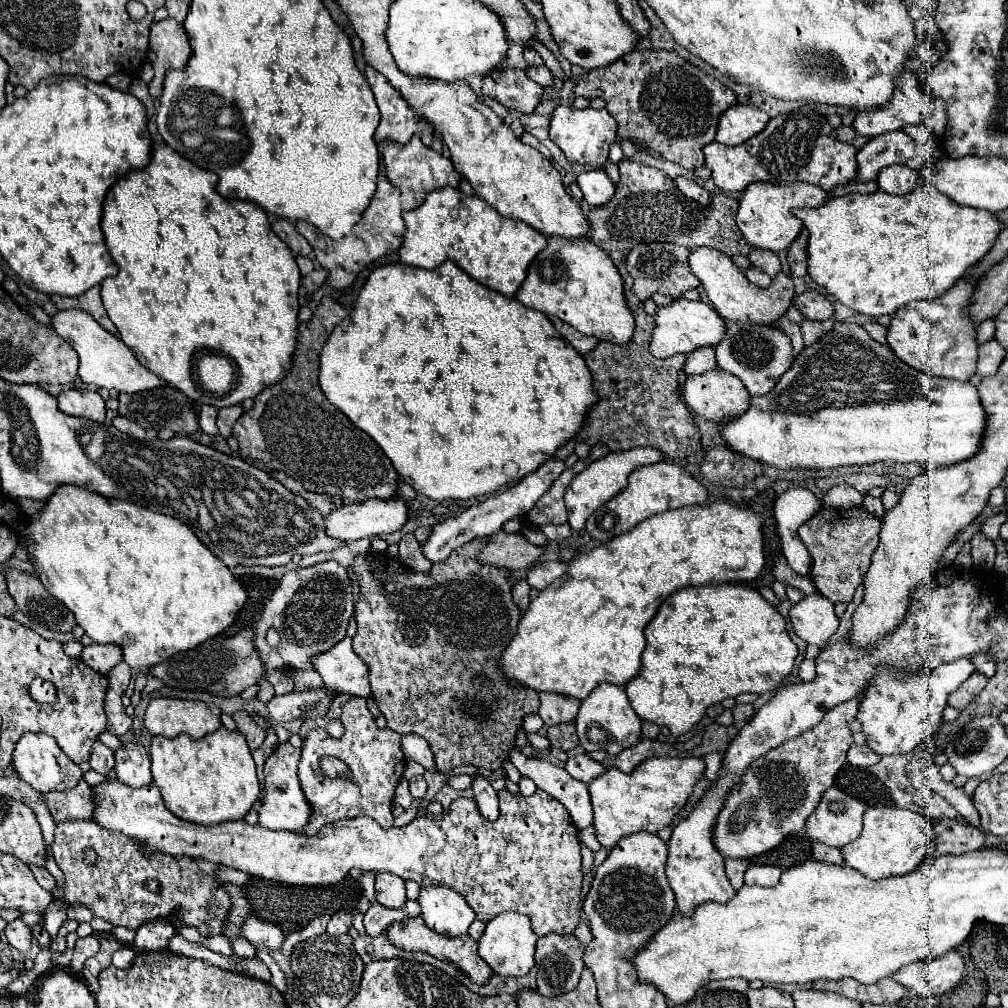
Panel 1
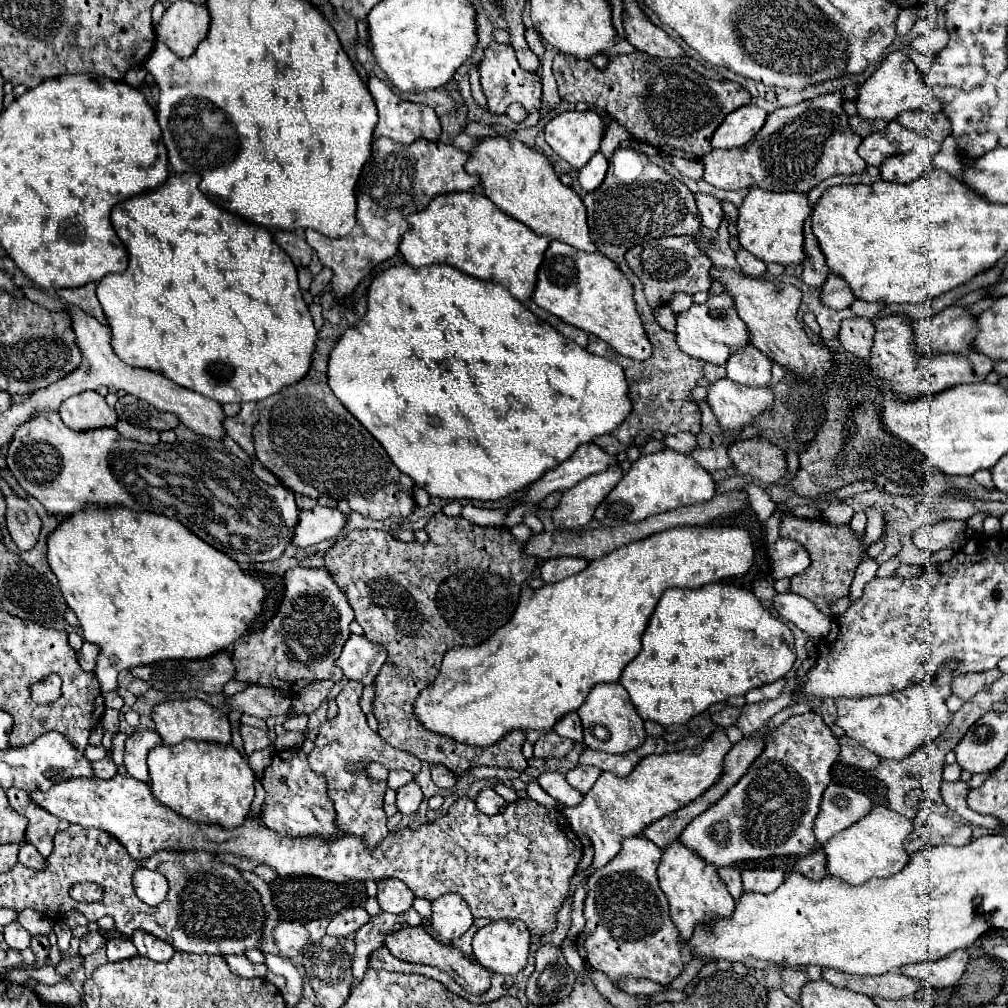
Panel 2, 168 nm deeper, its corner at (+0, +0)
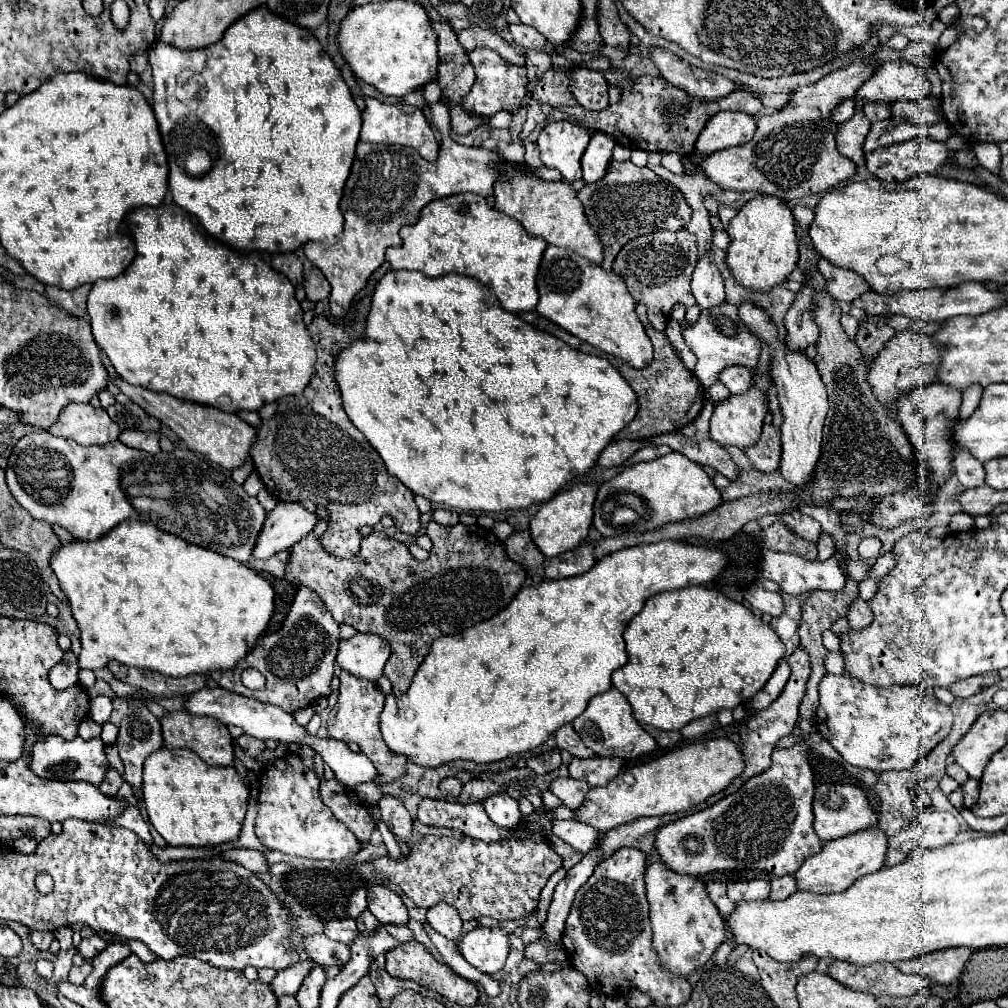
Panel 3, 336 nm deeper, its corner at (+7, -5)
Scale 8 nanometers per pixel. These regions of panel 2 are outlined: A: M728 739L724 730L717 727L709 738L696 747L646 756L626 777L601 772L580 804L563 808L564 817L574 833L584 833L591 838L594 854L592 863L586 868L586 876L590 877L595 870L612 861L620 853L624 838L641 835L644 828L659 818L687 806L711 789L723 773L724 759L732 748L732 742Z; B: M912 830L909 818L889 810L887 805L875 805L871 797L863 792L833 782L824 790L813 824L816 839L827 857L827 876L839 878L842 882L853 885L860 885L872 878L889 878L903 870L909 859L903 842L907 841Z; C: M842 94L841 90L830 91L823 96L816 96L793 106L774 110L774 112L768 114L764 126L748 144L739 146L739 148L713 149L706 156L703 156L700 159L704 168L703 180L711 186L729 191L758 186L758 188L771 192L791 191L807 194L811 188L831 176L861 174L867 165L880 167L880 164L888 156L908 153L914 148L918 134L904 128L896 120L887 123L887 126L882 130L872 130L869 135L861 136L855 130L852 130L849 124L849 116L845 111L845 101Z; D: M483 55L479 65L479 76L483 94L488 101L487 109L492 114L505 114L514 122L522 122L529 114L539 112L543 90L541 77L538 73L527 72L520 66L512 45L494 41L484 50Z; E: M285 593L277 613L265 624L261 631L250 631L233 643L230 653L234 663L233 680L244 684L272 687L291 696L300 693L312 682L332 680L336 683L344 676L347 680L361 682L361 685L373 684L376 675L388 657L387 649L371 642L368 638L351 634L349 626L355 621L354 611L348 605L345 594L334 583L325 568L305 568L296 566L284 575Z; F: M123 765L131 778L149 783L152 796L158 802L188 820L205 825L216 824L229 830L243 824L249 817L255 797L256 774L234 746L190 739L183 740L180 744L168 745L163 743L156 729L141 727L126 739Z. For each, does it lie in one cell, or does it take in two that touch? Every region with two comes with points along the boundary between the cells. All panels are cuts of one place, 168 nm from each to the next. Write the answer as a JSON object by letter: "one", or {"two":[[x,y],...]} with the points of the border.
{"A":"one","B":{"two":[[874,804],[868,813],[845,829],[835,833],[821,845]]},"C":{"two":[[863,136],[856,150],[857,154],[867,164]]},"D":{"two":[[505,113],[505,110],[516,101],[528,114]]},"E":{"two":[[351,634],[344,642],[335,660],[335,664],[344,675]]},"F":{"two":[[162,743],[156,745],[147,754],[146,764],[149,782]]}}

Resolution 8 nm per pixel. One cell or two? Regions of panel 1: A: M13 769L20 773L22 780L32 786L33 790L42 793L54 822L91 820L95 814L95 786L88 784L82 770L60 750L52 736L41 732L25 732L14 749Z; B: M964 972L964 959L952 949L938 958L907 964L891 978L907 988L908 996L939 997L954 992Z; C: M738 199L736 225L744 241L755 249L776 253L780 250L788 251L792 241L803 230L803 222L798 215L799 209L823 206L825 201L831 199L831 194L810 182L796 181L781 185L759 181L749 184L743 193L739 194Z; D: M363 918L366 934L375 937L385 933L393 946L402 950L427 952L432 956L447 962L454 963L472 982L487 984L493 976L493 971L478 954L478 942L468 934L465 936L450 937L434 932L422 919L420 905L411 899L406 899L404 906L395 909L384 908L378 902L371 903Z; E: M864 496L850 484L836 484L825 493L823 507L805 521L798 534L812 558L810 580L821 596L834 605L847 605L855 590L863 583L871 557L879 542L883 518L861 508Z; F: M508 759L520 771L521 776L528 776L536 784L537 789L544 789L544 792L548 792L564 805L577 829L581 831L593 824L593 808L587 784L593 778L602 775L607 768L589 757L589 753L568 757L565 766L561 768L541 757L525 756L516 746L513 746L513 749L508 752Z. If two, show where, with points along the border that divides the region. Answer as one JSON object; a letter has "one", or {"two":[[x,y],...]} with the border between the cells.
{"A":{"two":[[82,776],[77,784],[70,789],[62,791],[51,790],[42,793]]},"B":"one","C":"one","D":{"two":[[421,915],[394,921],[386,928],[385,932]]},"E":{"two":[[823,507],[842,508],[860,507]]},"F":{"two":[[563,768],[575,777],[586,785]]}}

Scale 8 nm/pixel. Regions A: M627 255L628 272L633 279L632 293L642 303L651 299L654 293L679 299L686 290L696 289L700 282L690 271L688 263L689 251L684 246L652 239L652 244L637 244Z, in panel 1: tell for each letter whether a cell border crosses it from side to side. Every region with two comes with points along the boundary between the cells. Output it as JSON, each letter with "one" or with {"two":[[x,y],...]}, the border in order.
{"A":"one"}

